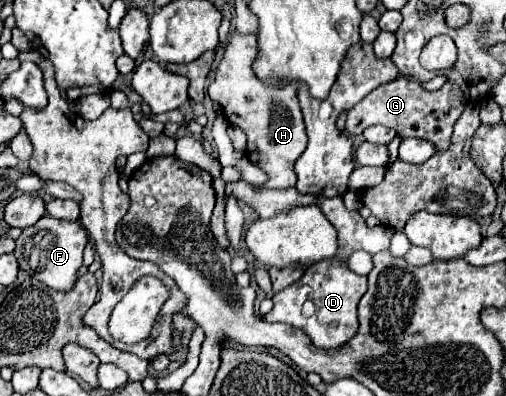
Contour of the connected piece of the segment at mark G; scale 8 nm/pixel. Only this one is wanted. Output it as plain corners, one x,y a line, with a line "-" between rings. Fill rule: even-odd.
399,76
391,80
389,84
375,88
369,96
365,96
347,112
345,132
351,136
357,136
357,134
363,134
363,130
373,124
383,124
383,126
393,128
403,138
413,136
413,138
433,140
437,150
445,150
449,146
453,124
457,122
457,116
461,116
465,106
467,106
467,100
461,88
457,88
457,84
445,82
437,92
427,92
421,88
417,80

